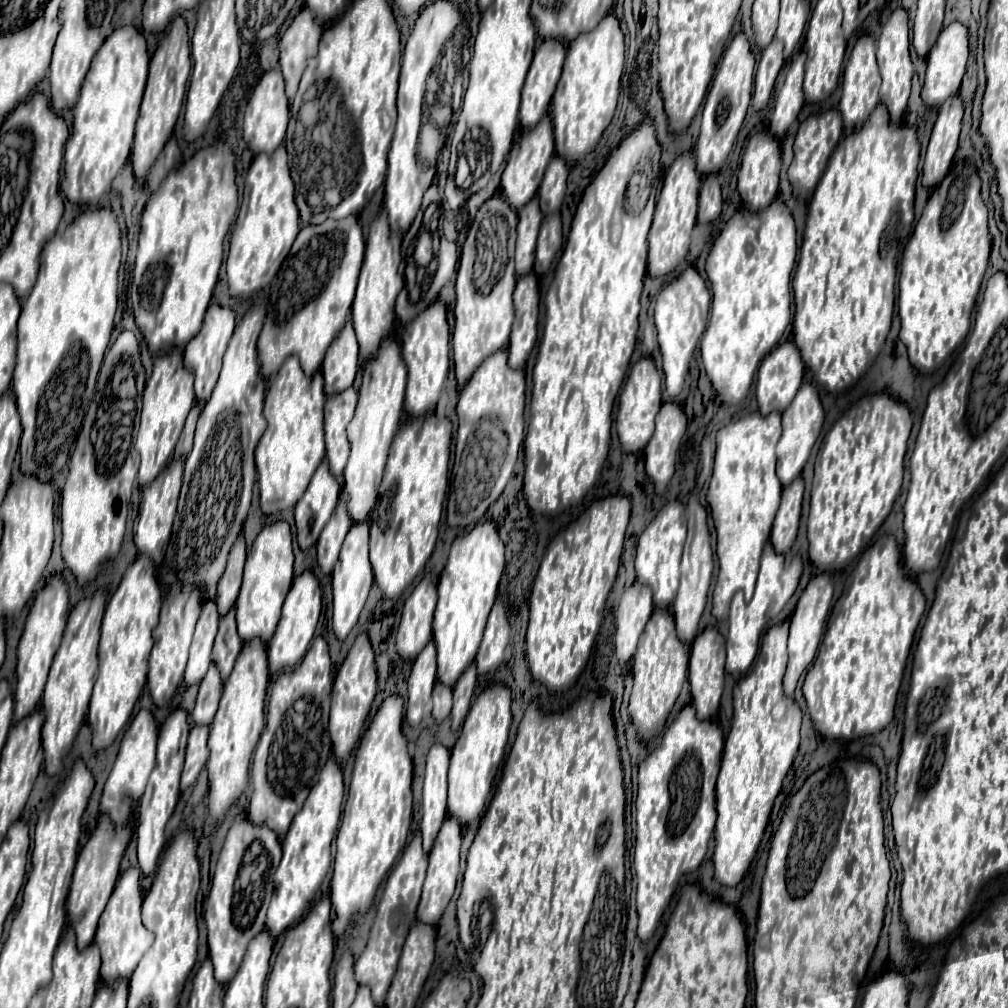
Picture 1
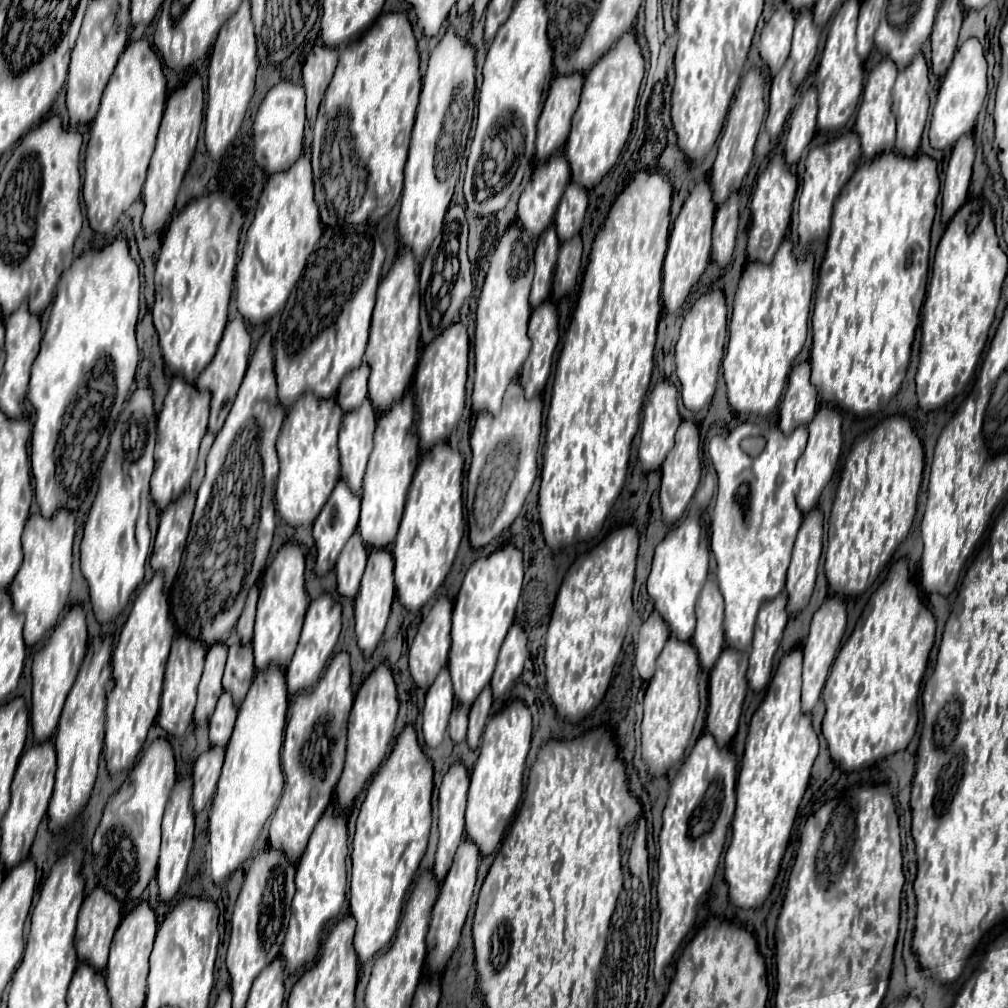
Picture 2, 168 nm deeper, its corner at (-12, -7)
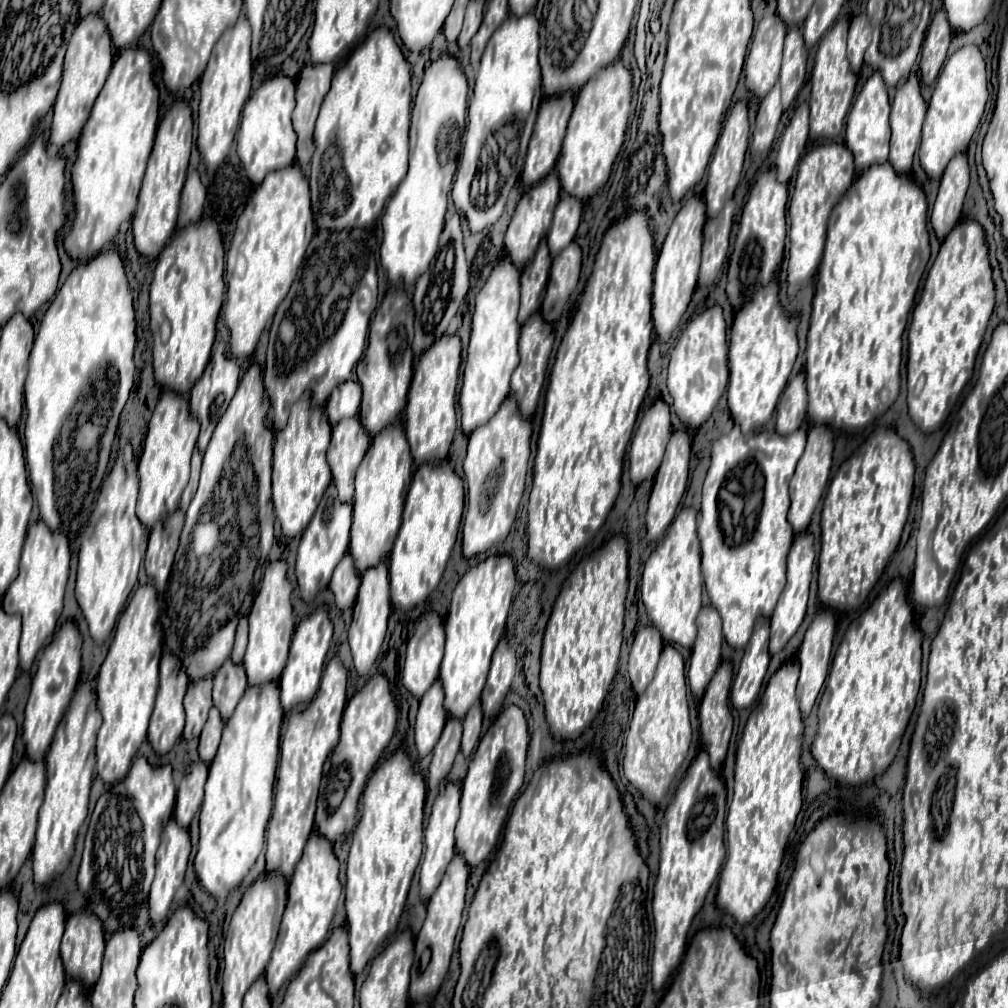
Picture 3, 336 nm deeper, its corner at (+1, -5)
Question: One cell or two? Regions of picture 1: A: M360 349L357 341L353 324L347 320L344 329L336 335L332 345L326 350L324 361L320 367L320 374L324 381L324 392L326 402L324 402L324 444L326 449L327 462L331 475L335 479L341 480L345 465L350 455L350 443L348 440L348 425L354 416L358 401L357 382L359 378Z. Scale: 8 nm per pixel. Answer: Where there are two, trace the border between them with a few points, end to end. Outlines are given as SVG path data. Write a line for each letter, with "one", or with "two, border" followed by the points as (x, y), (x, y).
A: two, border (355, 386), (340, 391), (326, 395)

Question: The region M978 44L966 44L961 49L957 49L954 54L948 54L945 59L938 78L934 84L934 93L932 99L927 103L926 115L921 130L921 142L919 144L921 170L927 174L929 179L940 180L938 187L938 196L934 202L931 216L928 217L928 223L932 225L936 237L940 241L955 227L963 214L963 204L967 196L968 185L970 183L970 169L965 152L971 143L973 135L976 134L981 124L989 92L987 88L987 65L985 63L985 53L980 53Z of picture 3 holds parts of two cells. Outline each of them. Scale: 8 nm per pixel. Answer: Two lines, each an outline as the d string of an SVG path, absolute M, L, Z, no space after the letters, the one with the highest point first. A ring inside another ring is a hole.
M966 44L961 49L957 49L954 54L948 54L945 59L938 78L934 84L932 99L927 103L926 115L921 130L921 142L919 144L921 170L927 174L929 179L941 180L941 175L948 166L949 160L957 152L966 152L973 135L976 134L981 124L989 92L987 88L987 65L985 63L985 53L980 53L978 44Z
M957 152L941 175L938 196L928 223L940 241L955 227L963 214L963 204L970 183L970 169L965 152Z

